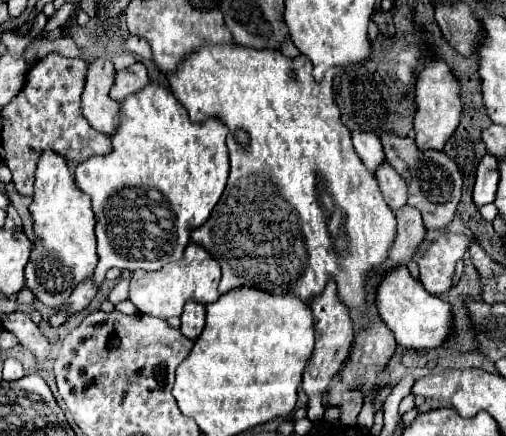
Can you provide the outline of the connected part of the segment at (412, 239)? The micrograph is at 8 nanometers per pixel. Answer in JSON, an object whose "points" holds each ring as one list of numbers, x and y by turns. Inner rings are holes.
{"points":[[404,206,398,210,392,210,396,216,396,240,388,252,388,258,394,264,406,264,408,260,412,260,412,256,418,252,420,244,426,238,426,228,422,224,422,216,416,208,412,206]]}

